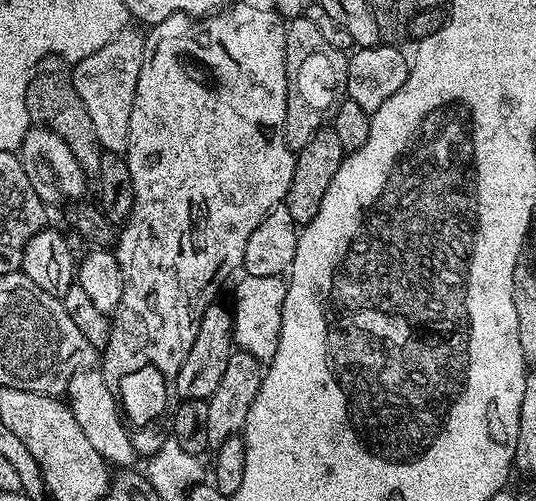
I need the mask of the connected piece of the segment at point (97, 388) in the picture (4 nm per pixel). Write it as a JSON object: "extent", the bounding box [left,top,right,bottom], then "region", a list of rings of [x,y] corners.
{"extent":[65,369,137,469],"region":[[[88,369],[73,373],[65,392],[73,417],[77,417],[77,425],[81,425],[81,433],[89,437],[89,445],[97,449],[116,468],[127,469],[137,459],[137,452],[131,434],[121,414],[121,408],[112,384],[105,381],[102,370]]]}

